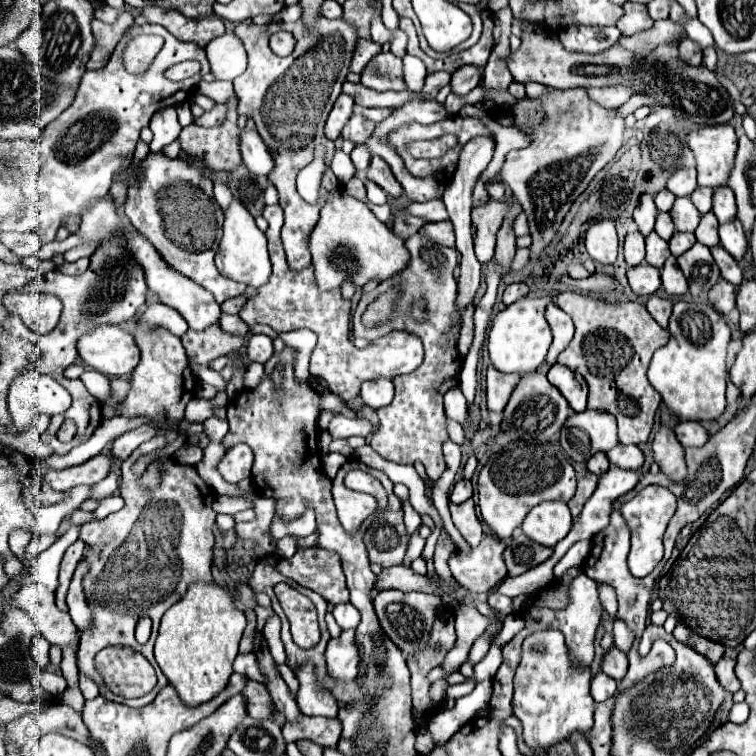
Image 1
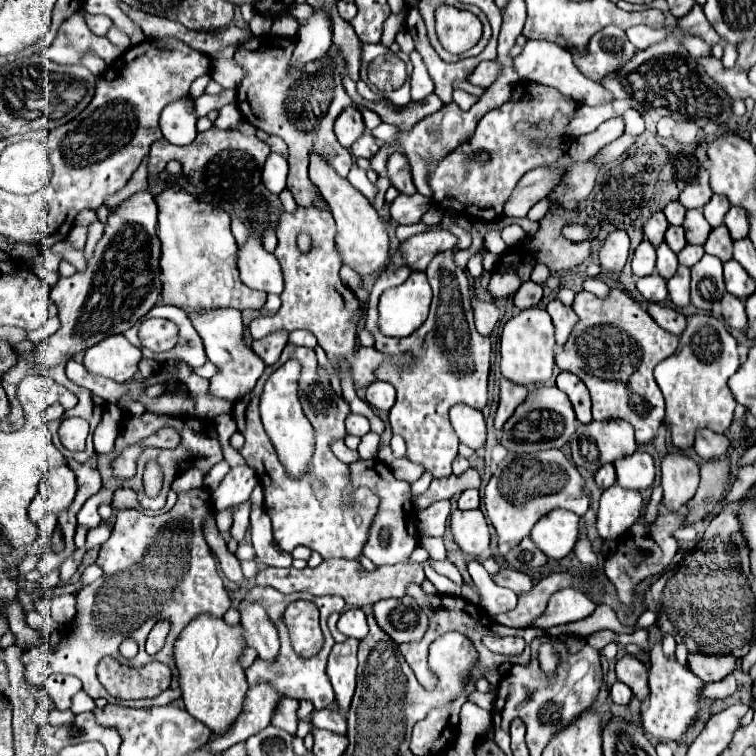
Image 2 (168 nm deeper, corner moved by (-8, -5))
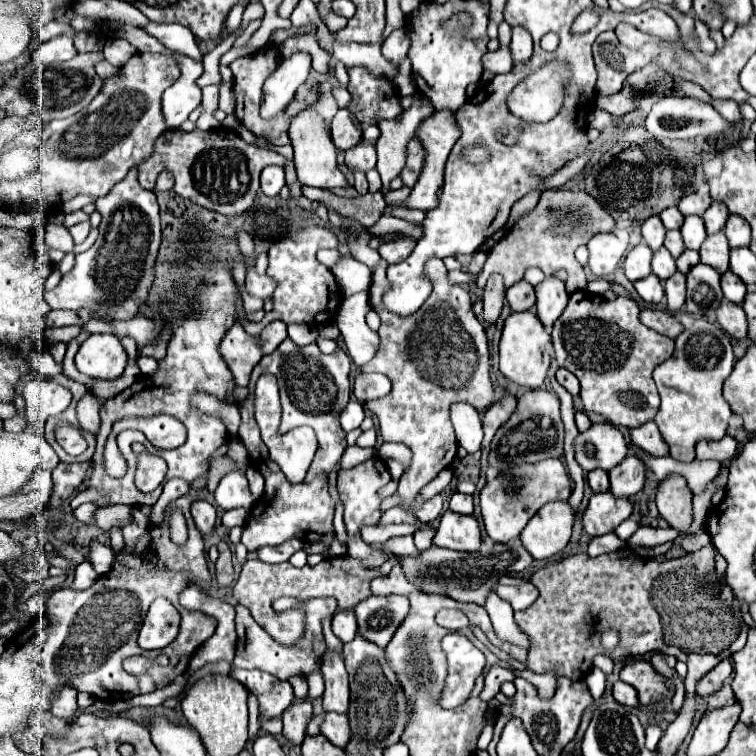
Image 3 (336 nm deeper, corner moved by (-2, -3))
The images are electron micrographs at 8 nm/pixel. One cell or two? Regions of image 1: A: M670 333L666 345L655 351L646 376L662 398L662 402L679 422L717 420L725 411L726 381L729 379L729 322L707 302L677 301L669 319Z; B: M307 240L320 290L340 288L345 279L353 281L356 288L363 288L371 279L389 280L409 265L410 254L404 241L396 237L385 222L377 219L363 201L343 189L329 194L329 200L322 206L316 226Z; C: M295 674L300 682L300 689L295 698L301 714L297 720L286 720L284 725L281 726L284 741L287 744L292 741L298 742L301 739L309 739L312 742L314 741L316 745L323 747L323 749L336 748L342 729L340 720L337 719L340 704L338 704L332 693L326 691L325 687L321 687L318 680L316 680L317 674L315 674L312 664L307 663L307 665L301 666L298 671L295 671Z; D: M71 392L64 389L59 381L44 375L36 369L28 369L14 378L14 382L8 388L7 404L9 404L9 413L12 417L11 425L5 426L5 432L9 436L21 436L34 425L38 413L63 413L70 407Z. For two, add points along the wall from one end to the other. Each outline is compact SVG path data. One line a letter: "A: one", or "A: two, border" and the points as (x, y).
A: one
B: one
C: two, border (301, 714), (319, 716), (336, 718)
D: one

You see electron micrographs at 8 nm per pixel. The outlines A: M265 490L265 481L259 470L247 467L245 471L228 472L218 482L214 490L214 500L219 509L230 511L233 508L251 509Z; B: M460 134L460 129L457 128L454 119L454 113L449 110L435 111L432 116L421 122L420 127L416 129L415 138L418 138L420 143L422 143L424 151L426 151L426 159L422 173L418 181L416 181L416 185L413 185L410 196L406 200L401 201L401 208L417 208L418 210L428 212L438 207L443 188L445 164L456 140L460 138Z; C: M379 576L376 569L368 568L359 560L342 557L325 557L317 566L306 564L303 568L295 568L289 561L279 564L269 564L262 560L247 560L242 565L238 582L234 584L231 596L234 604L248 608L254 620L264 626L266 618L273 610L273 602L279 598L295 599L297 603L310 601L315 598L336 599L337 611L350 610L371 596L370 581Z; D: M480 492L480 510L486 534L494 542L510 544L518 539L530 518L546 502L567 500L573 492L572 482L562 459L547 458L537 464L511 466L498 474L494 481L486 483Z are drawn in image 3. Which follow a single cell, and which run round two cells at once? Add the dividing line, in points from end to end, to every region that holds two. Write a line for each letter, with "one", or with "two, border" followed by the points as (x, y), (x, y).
A: two, border (244, 472), (251, 494), (256, 499)
B: one
C: one
D: one

